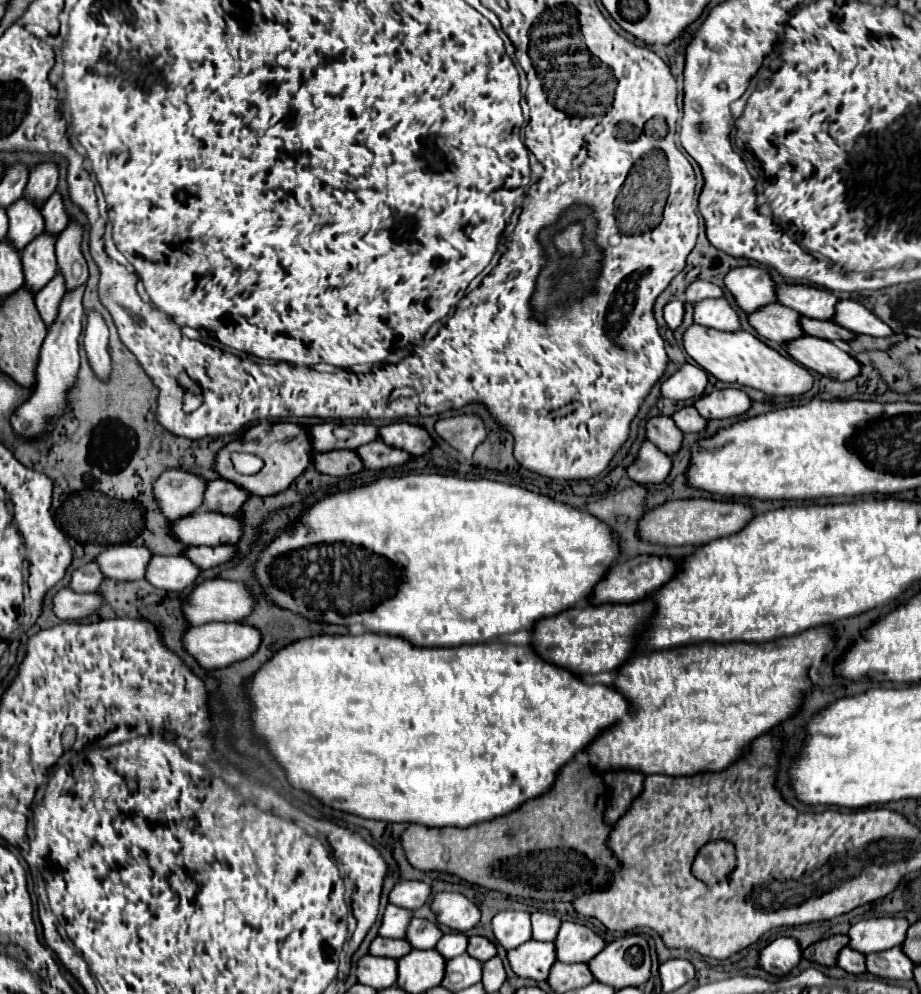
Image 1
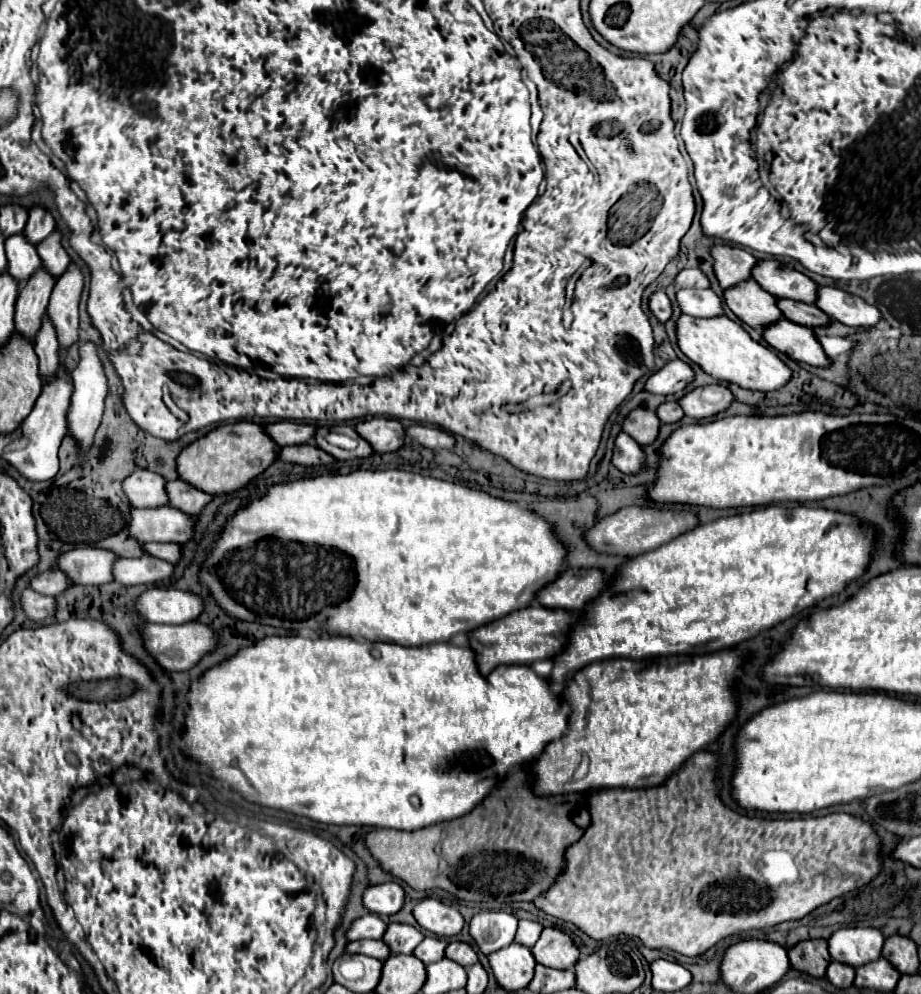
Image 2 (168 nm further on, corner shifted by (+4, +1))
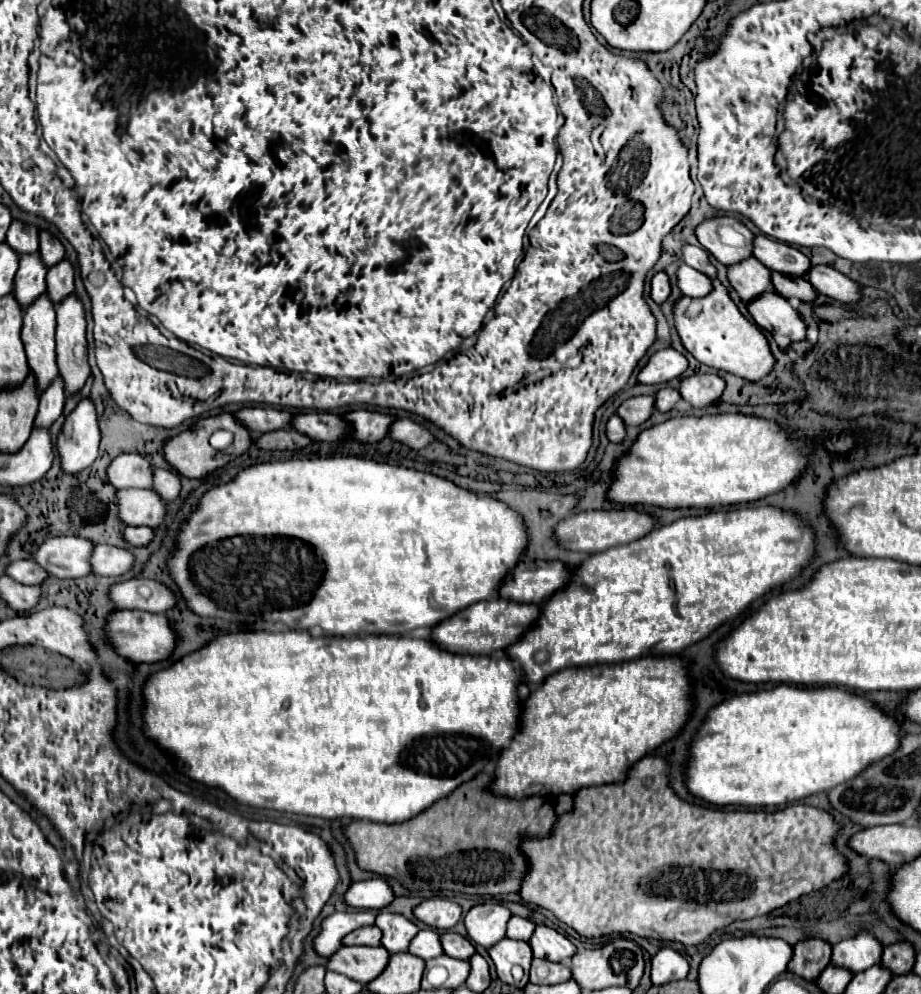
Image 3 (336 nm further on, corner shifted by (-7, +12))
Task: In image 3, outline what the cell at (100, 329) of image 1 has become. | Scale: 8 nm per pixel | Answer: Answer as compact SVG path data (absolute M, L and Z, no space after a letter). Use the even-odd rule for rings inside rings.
M82 400L76 410L66 418L58 440L56 452L60 458L60 470L64 474L78 474L88 468L98 456L100 430L96 420L96 408L92 400Z

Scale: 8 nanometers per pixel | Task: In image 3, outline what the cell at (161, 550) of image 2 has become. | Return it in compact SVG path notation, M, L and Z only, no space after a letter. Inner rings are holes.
M126 526L126 528L122 528L122 538L132 546L146 546L152 540L152 536L154 536L154 532L146 526L138 526L138 528Z

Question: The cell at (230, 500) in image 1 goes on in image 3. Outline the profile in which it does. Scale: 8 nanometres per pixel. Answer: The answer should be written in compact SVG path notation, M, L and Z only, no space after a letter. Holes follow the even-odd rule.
M154 468L152 470L152 484L154 484L154 492L162 498L162 500L174 500L180 494L180 480L178 474L174 474L172 470L162 470L162 468Z

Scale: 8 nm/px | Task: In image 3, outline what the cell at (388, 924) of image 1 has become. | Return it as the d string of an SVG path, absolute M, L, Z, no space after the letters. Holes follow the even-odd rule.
M352 910L352 912L334 912L326 916L320 924L320 934L314 938L314 950L322 958L330 958L342 944L342 936L360 928L362 924L372 924L374 912Z

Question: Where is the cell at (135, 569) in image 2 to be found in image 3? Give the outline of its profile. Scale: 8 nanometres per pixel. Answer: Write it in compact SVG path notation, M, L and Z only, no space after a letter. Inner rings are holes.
M96 544L90 554L90 564L96 576L122 576L134 566L134 556L118 546Z

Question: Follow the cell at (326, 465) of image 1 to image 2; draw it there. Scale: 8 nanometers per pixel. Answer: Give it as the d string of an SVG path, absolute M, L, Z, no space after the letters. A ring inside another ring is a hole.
M295 445L295 447L283 447L279 451L279 459L289 461L289 463L297 463L297 465L325 465L325 463L333 463L335 457L331 457L329 453L325 453L323 449L319 449L317 445Z

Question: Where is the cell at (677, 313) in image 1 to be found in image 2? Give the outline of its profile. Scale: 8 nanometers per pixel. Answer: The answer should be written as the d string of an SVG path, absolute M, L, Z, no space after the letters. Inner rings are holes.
M657 291L657 293L651 295L651 299L649 299L649 309L655 313L655 317L657 317L661 323L669 321L669 317L671 317L671 313L673 313L671 301L669 301L669 297L665 295L665 291Z

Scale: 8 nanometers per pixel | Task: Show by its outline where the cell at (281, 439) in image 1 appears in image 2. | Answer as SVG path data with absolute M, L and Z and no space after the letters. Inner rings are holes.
M241 421L233 425L221 425L185 447L177 457L177 471L183 481L193 483L195 487L205 489L211 495L233 493L237 489L243 489L265 469L269 469L277 461L277 457L279 445L275 445L275 441L267 435L265 425Z

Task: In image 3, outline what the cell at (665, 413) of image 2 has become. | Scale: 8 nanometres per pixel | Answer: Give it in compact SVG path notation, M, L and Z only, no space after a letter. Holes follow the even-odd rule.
M666 386L666 388L662 388L662 390L656 392L656 396L654 396L654 406L656 406L656 410L660 410L660 412L668 412L668 410L672 410L672 406L674 406L678 400L680 400L678 390Z

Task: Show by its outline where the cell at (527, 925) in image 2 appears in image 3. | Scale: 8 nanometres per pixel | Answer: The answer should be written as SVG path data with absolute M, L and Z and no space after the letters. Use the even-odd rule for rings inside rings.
M512 916L506 926L506 936L512 940L528 940L530 932L534 932L534 928L536 926L530 920L520 918L520 916Z

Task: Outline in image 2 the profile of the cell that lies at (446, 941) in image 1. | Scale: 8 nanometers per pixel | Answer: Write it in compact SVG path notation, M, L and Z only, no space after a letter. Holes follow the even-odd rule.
M429 935L429 937L423 939L423 943L419 943L419 949L415 949L413 955L419 957L425 965L435 963L435 961L439 961L439 959L445 957L447 943L449 943L449 941L445 941L445 939L439 939L439 937L435 937L435 935Z

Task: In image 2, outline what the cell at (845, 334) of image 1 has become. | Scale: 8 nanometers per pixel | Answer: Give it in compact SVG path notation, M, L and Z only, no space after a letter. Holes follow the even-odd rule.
M779 299L777 305L783 311L783 317L791 319L797 325L827 327L831 321L823 311L819 311L819 307L811 307L805 303L791 303L791 299Z

